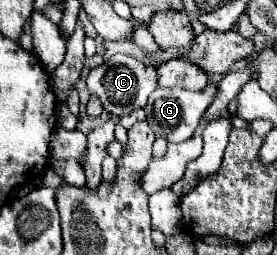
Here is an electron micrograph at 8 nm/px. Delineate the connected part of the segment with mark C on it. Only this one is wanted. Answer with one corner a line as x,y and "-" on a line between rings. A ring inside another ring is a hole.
117,53
89,71
87,87
93,95
97,95
101,99
103,107
109,113
123,117
139,107
145,107
149,95
157,89
157,71
151,63
139,61
139,59
125,55
125,53

